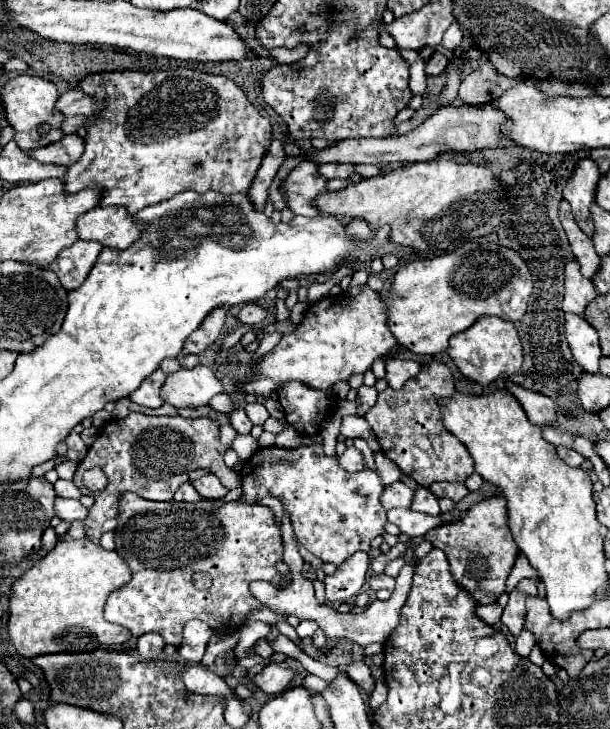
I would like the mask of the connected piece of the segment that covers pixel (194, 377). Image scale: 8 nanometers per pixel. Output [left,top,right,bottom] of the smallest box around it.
[163,365,223,409]

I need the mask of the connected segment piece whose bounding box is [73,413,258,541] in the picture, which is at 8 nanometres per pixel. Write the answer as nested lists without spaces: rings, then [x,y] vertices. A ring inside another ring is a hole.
[[[131,413],[123,421],[111,421],[107,423],[95,443],[89,447],[85,459],[79,463],[77,473],[73,477],[75,485],[81,489],[83,495],[93,495],[95,503],[89,509],[89,515],[85,519],[85,531],[87,537],[93,541],[99,541],[99,537],[105,531],[113,531],[117,527],[119,519],[119,499],[123,493],[133,491],[143,499],[149,501],[169,501],[173,499],[173,493],[179,485],[187,481],[189,471],[197,467],[211,469],[217,473],[217,477],[227,485],[229,489],[239,485],[239,475],[235,475],[223,461],[225,451],[231,448],[238,453],[240,458],[249,458],[257,451],[256,439],[251,434],[237,435],[230,446],[219,443],[219,425],[211,419],[183,419],[183,417],[151,417],[143,413]],[[133,445],[133,459],[131,459],[131,447]],[[89,467],[99,467],[109,483],[103,491],[89,493],[89,489],[83,485],[83,471]]]

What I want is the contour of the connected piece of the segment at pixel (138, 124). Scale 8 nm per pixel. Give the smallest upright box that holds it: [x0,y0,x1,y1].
[63,69,273,215]

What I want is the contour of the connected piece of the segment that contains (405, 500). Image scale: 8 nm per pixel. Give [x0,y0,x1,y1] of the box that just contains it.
[381,481,413,511]

